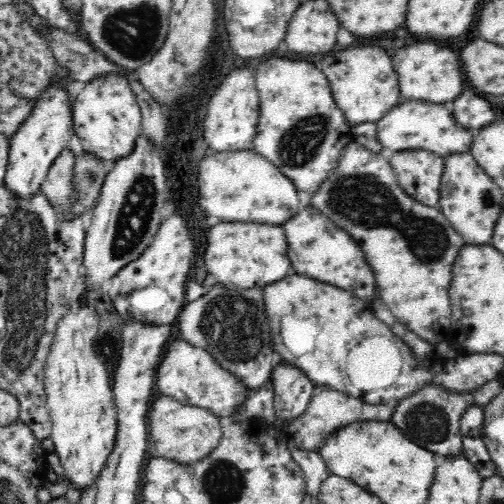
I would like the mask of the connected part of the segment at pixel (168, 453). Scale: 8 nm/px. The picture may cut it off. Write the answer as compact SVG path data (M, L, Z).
M160 396L152 404L152 416L150 420L150 436L154 442L152 452L158 452L158 456L168 460L174 460L180 464L192 464L202 460L214 451L223 436L223 422L214 416L208 409L184 406L181 402L170 400L168 396Z

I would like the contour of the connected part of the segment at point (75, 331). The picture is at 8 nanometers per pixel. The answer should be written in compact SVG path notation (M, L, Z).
M83 273L80 280L76 282L76 291L78 291L78 296L74 300L76 302L74 308L70 306L56 322L56 332L54 332L46 360L44 360L43 389L46 395L45 405L51 418L50 438L53 440L54 452L64 468L62 479L70 486L82 490L85 486L91 485L99 475L106 457L116 442L118 430L116 430L117 412L113 401L112 386L110 386L110 376L106 366L96 359L96 352L92 346L98 334L98 328L100 328L100 314L98 314L96 304L100 300L101 291L100 288L86 289L83 287Z

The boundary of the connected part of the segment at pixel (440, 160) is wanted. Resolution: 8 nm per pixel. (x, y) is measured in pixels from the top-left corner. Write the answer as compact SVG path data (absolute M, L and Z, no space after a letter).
M404 149L387 153L399 185L414 200L438 207L443 192L444 158L422 149Z

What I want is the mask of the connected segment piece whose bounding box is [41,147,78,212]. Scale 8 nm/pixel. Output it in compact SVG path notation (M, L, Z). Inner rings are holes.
M69 147L60 152L55 163L50 166L41 184L42 191L46 193L48 203L56 212L61 211L78 194L72 194L72 164L74 164L74 151Z

